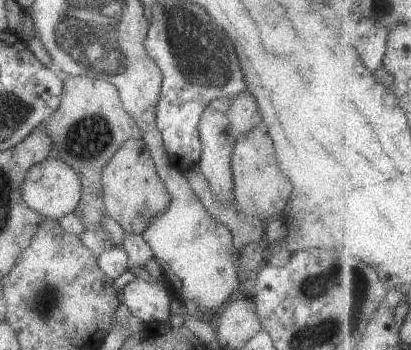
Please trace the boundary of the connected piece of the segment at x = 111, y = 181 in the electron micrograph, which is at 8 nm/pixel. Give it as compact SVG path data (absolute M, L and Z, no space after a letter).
M127 139L113 153L113 158L101 170L101 190L106 214L121 226L125 234L141 234L149 220L165 212L169 204L169 196L155 172L151 154L141 139Z

